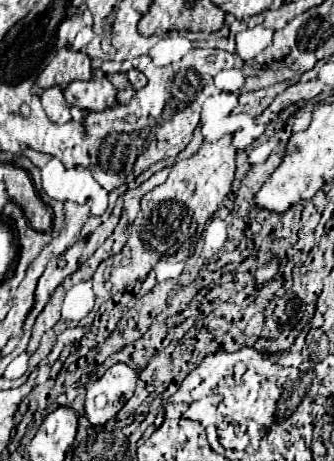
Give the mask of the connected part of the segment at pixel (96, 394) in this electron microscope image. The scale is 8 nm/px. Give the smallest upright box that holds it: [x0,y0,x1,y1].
[85,364,137,426]

